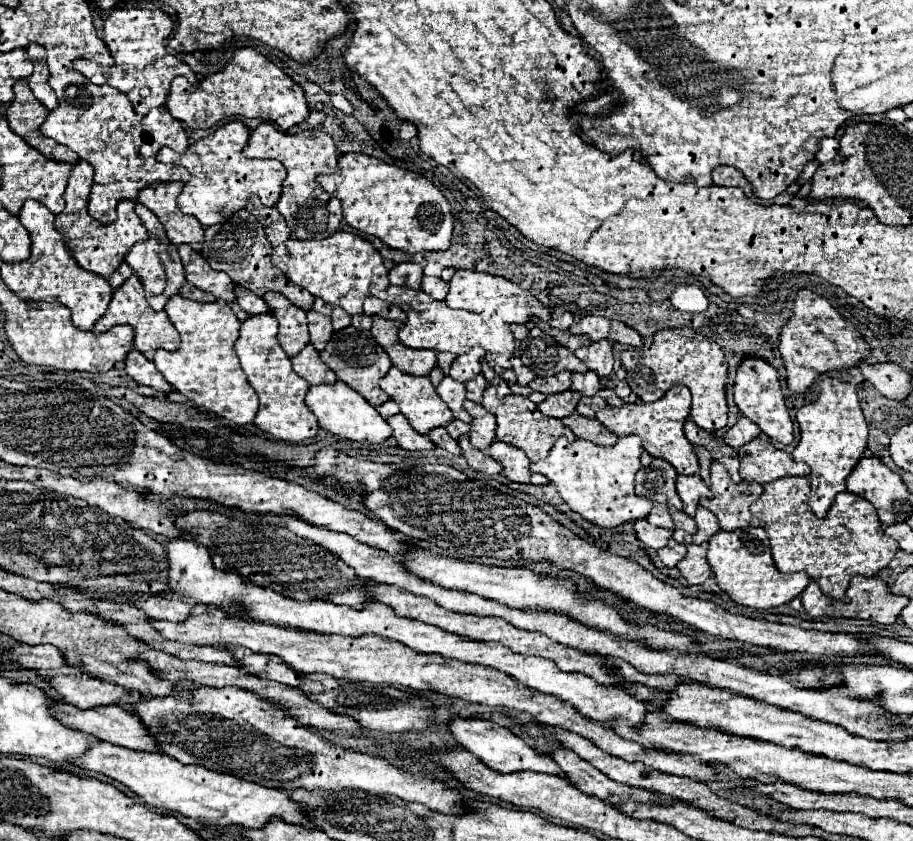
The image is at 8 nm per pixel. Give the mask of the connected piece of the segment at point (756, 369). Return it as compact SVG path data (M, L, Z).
M746 358L740 366L738 366L738 374L736 374L736 384L734 384L734 402L740 408L740 412L750 418L754 424L758 424L758 428L768 434L772 440L782 442L782 444L790 444L794 440L794 428L792 428L792 420L788 414L788 408L784 404L784 396L780 390L780 376L778 370L768 364L762 358Z

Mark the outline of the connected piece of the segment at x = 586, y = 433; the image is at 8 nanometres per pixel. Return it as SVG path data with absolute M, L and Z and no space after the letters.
M578 412L562 418L562 422L578 436L584 440L590 440L594 444L600 446L614 446L616 444L616 436L612 432L606 432L606 428L602 428L602 424L598 424L596 418L584 418Z

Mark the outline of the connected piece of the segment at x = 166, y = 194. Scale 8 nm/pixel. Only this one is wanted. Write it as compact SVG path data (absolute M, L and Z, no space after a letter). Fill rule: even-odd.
M182 182L152 184L138 194L138 202L150 208L160 218L170 242L174 242L176 246L188 244L196 252L200 252L204 242L204 228L202 224L198 224L194 216L182 214L176 204L176 198L182 192L182 186L184 186Z

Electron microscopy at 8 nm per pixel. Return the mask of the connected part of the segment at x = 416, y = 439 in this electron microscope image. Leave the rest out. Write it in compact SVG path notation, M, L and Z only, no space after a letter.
M396 414L388 420L388 424L394 430L394 438L398 440L398 446L404 450L432 450L434 444L428 436L418 434L406 420L404 414Z

